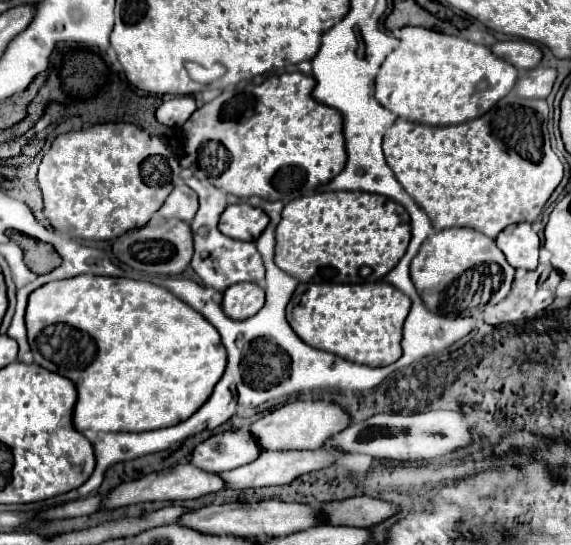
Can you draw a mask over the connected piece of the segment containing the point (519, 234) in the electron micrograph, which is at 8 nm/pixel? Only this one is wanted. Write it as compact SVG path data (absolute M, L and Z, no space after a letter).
M510 224L506 226L498 238L496 238L498 248L504 252L506 260L514 268L526 268L534 270L538 266L538 248L540 248L540 238L534 232L532 224Z

